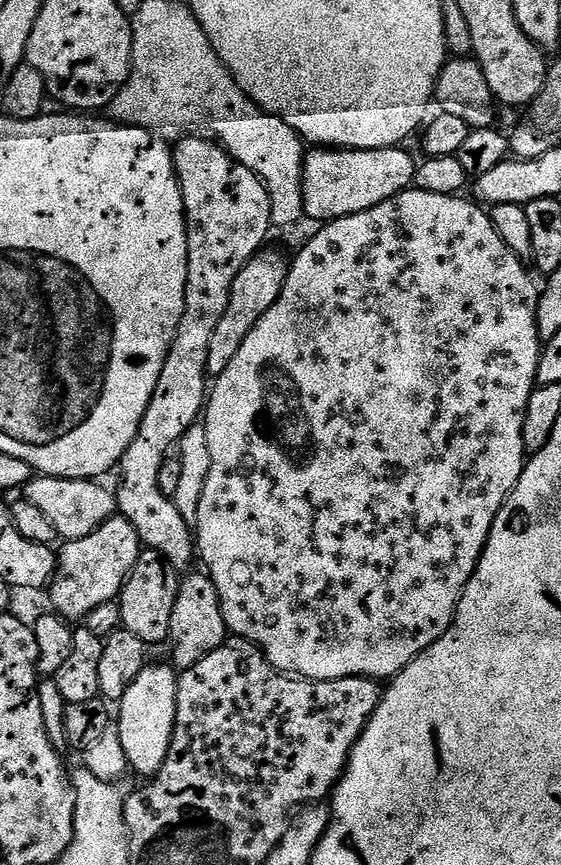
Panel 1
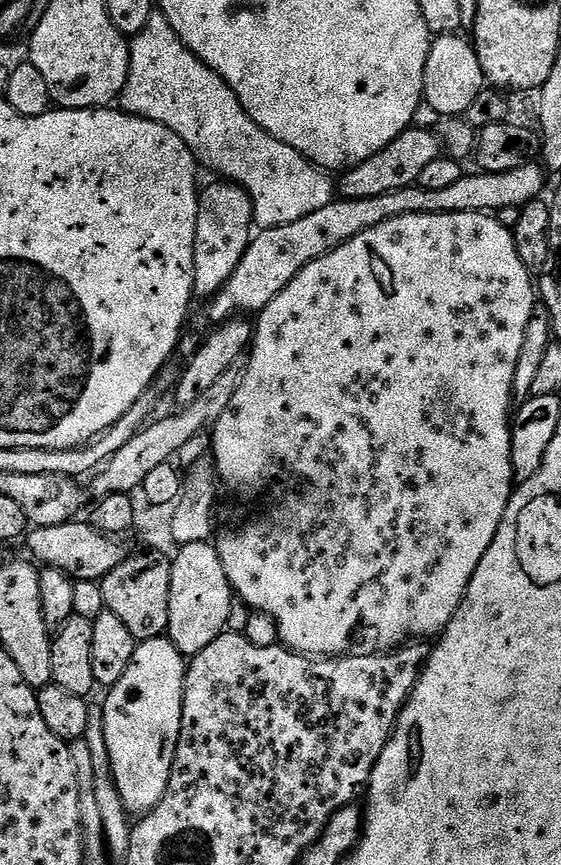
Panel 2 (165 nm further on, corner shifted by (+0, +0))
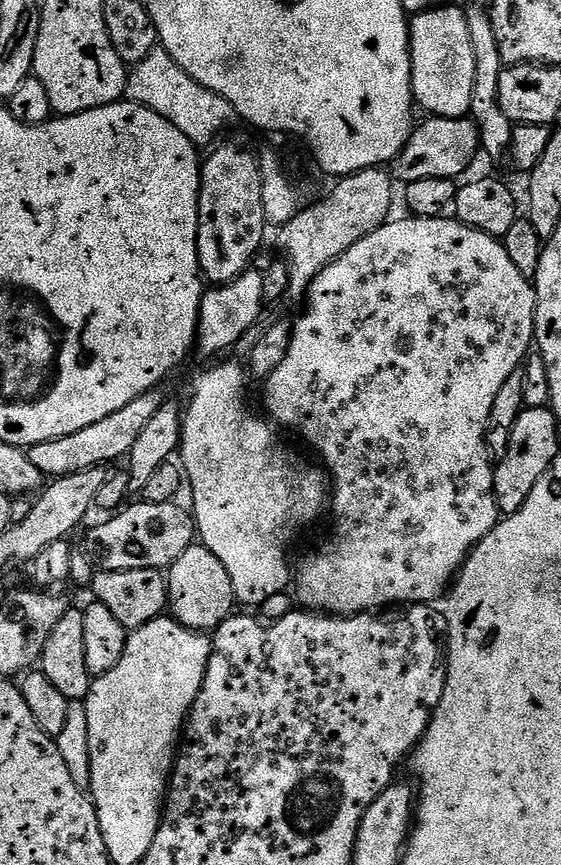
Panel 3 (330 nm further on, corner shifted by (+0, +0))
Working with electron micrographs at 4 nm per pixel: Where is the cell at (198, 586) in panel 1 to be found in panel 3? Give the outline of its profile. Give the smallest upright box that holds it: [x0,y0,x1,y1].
[166,543,237,633]

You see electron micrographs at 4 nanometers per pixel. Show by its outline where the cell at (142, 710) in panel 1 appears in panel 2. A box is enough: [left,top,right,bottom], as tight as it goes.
[104,638,186,814]

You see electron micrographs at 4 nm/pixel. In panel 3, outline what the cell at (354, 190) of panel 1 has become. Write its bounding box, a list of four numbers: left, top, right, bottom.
[390,116,481,185]

